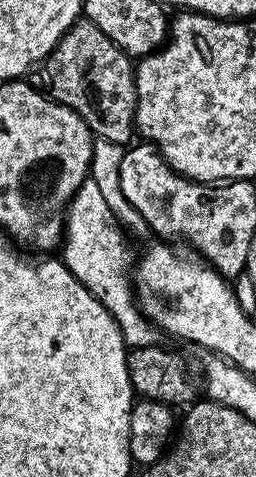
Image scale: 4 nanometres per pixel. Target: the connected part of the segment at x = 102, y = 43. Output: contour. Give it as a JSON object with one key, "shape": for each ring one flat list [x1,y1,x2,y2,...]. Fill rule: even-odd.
{"shape":[[79,18,66,30,63,38,59,38,51,54,41,61,35,75,36,83,45,95,75,110,75,114,87,122,94,137,101,139,102,136,109,144,125,146,135,136,137,91,134,71,134,61,124,50,115,46,99,26]]}

